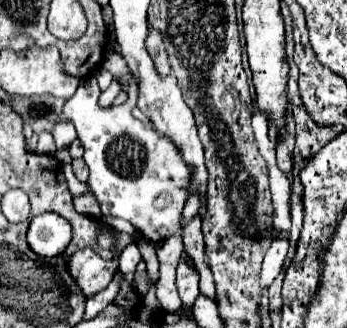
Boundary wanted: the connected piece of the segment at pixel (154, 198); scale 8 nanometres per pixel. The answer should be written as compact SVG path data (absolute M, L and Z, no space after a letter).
M87 76L87 80L79 82L75 96L71 100L67 100L67 104L63 106L59 120L61 122L71 120L77 128L77 136L85 146L83 160L89 166L89 186L101 204L101 212L111 214L111 216L119 216L119 218L131 222L133 228L145 240L159 244L181 230L181 214L183 214L183 206L187 200L189 168L187 168L187 162L179 156L179 150L175 148L175 144L171 144L171 140L159 136L153 128L149 128L143 122L139 122L137 118L133 118L131 110L136 107L137 96L137 82L132 78L129 90L127 90L127 100L121 106L99 108L97 80L95 80L95 76Z

